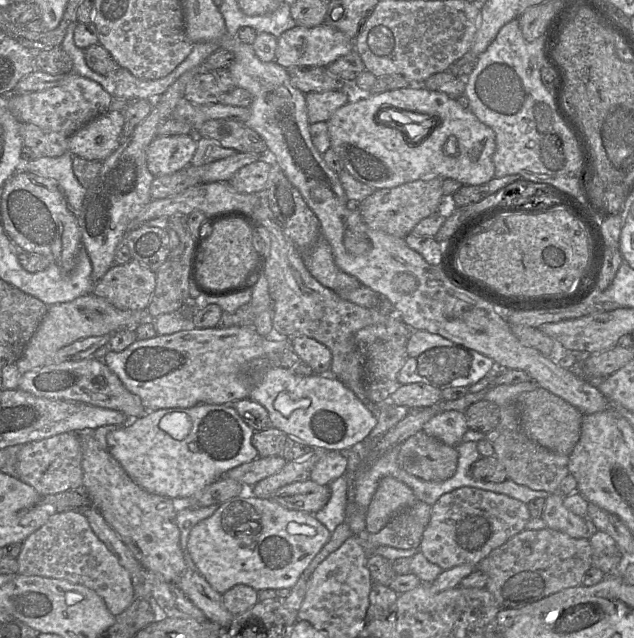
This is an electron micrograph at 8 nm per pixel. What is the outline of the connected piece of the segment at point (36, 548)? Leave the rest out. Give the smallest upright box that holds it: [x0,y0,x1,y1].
[18,511,135,616]

